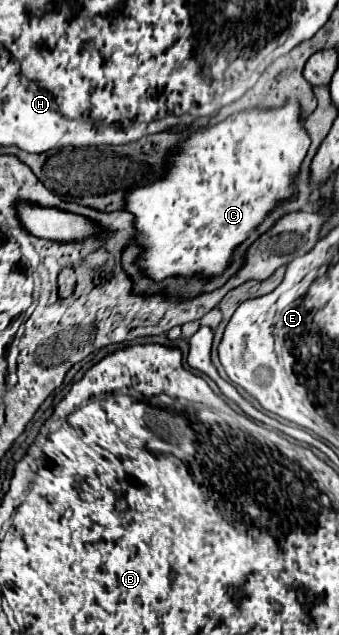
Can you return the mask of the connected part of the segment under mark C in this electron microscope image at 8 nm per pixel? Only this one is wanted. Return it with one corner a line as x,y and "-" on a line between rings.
289,102
279,110
247,110
207,128
205,132
197,132
175,156
171,156
171,170
163,180
135,188
127,194
125,210
135,214
137,242
145,246
145,256
139,266
145,268
147,276
155,280
175,274
191,276
195,272
215,276
229,264
233,248
263,222
265,214
277,200
285,200
293,192
291,180
311,144
299,112
299,104
295,102

